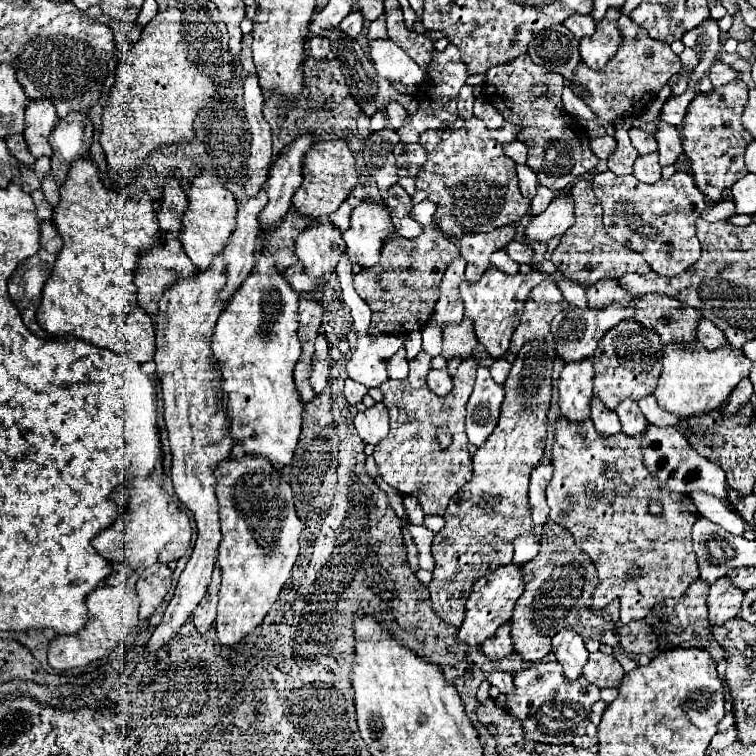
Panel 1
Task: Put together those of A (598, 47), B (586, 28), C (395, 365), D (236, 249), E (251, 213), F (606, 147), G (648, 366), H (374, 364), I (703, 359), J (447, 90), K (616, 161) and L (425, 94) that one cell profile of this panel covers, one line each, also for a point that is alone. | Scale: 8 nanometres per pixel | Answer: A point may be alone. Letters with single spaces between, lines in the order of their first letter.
A
B
C
D E
F
G
H
I
J L
K

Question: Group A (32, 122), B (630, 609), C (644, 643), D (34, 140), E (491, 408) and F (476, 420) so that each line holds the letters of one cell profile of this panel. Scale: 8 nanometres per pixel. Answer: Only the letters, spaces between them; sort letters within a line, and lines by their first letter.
A D
B
C
E F

